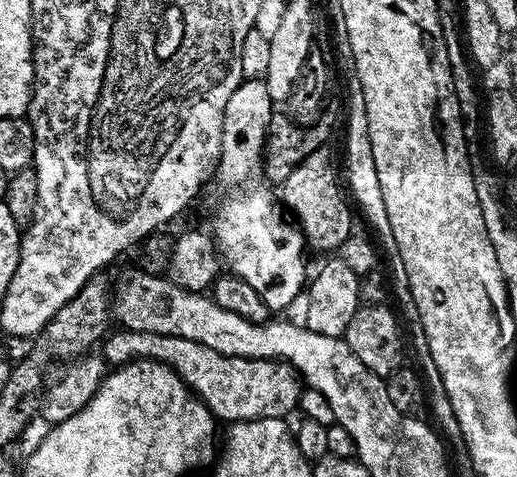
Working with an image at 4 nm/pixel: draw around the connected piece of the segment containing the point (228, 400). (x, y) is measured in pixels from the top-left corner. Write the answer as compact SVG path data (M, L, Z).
M118 329L115 335L107 334L101 347L105 362L110 365L131 363L134 359L154 359L158 363L167 363L174 369L175 376L191 387L187 388L206 404L218 421L226 419L225 421L246 423L250 419L280 419L289 416L289 411L293 407L295 410L300 403L299 376L295 368L281 361L221 355L216 353L216 349L208 349L206 345L175 335L125 329Z

